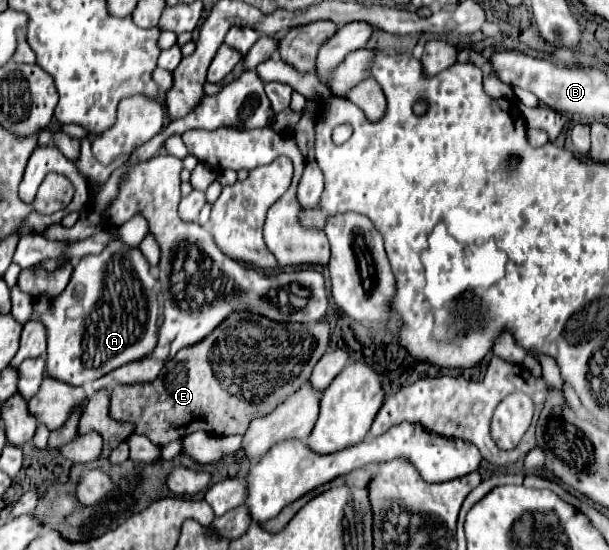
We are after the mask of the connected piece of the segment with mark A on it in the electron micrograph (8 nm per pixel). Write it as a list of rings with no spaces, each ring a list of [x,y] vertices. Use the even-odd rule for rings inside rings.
[[[115,236],[101,254],[83,256],[63,294],[53,300],[51,310],[37,316],[47,326],[47,374],[71,386],[83,386],[135,358],[147,356],[157,342],[159,302],[155,284],[157,280],[149,274],[149,262],[143,258],[141,250],[123,244]]]

